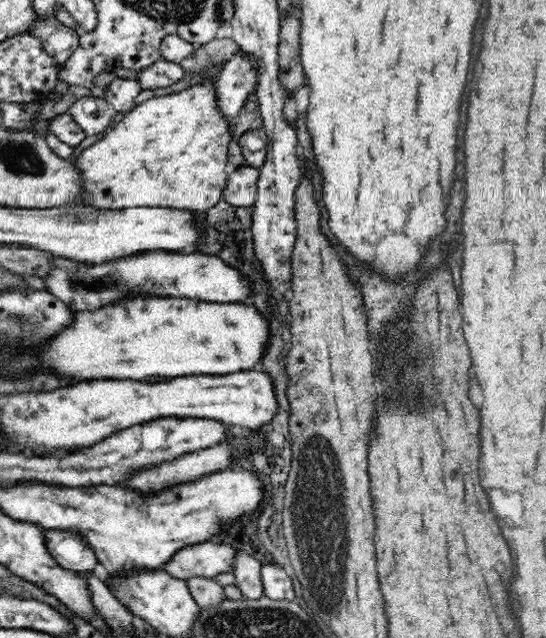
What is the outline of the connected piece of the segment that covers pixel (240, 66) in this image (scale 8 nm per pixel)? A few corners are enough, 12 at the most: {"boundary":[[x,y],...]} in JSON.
{"boundary":[[238,51],[220,68],[216,102],[234,130],[257,90],[256,59]]}

